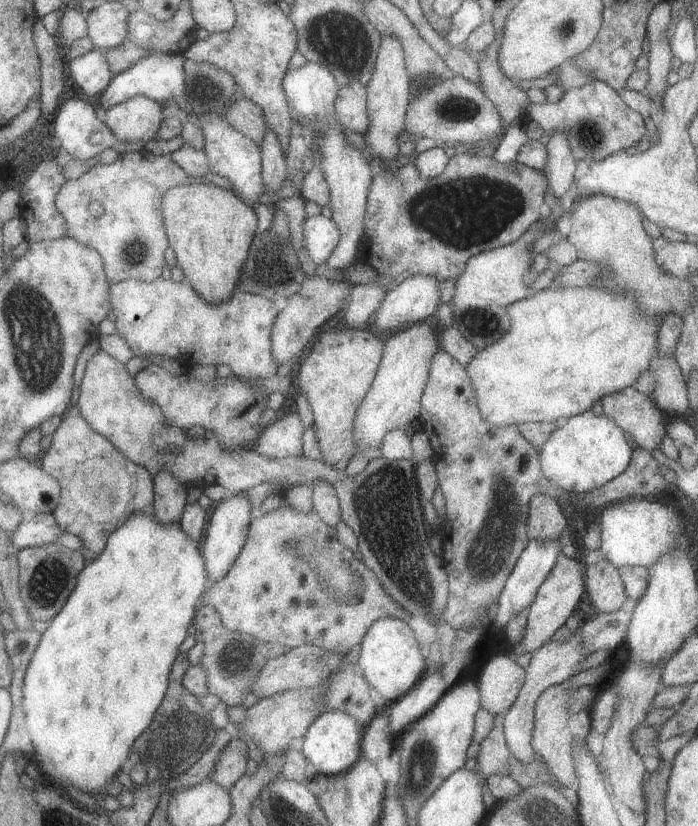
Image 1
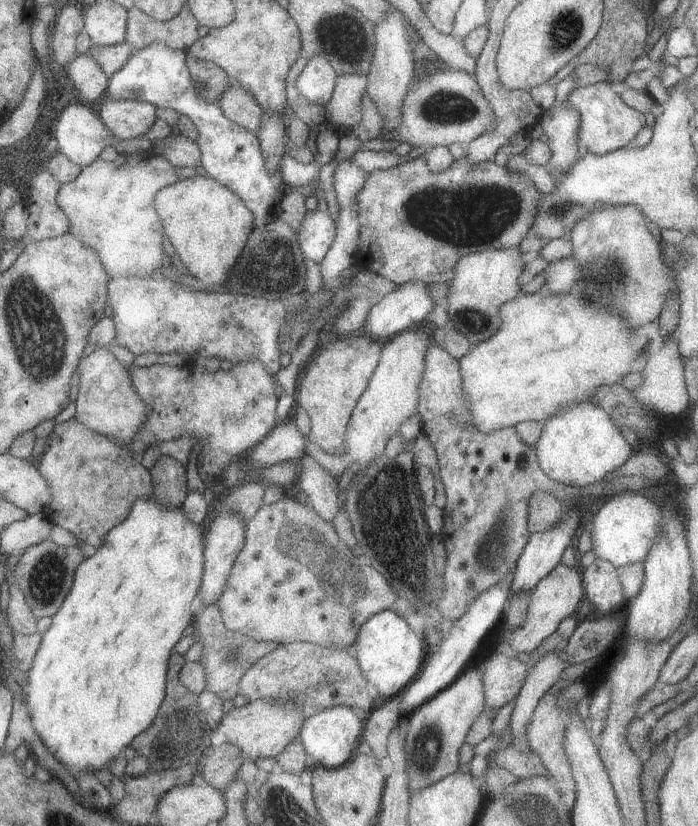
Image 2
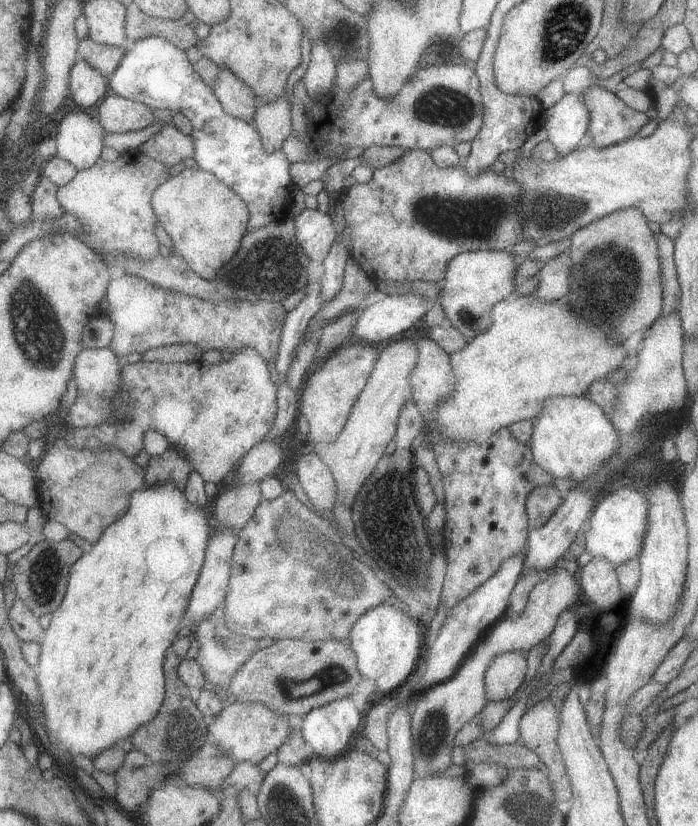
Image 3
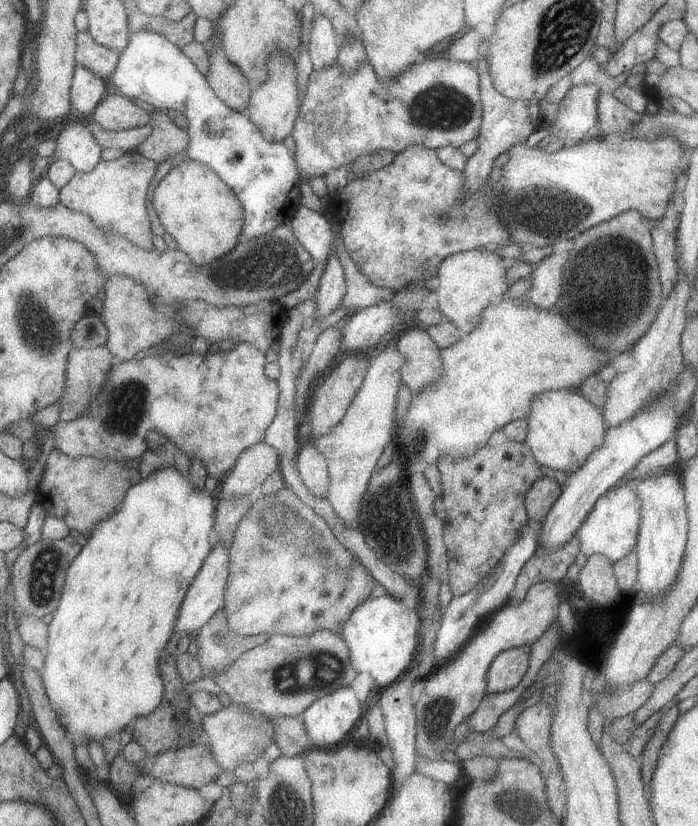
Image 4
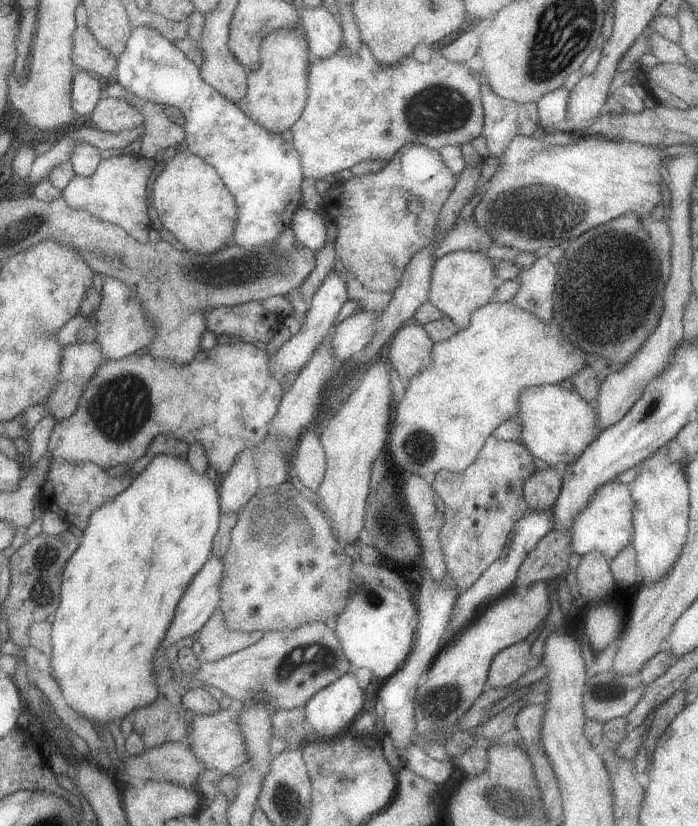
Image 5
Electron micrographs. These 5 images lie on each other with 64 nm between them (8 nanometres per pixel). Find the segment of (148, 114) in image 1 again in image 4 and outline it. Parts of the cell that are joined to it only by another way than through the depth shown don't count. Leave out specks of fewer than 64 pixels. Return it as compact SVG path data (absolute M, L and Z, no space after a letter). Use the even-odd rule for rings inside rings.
M105 96L89 116L91 124L105 132L121 132L121 130L133 130L139 126L149 124L147 120L147 108L137 106L129 102L123 96Z

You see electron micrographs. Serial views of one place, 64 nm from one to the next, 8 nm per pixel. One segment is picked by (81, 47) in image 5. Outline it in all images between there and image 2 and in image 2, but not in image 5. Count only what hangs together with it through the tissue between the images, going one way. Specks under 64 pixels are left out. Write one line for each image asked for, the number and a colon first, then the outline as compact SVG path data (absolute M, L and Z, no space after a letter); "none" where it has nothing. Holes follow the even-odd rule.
2: M127 42L119 44L119 46L97 46L97 44L89 44L87 50L83 52L83 56L89 56L107 78L111 78L127 60L127 56L133 52L135 48L129 46Z
3: M89 34L79 38L79 46L77 46L79 60L83 60L89 68L97 70L101 74L101 78L113 74L113 70L117 68L123 52L125 50L115 48L115 46L99 46L99 44L95 44L89 38Z
4: M77 30L75 32L75 54L73 60L77 66L89 70L93 76L107 80L115 72L119 52L113 52L109 48L103 48L101 44L93 42L89 32Z

